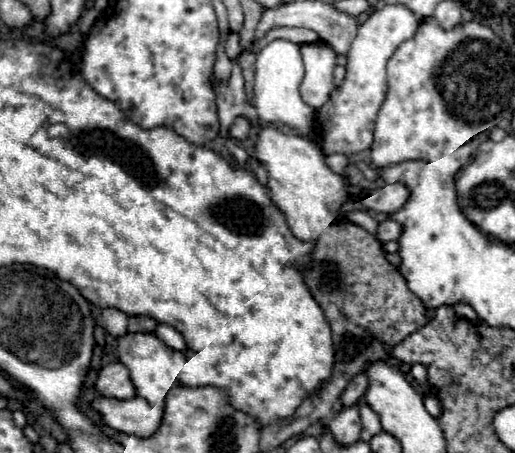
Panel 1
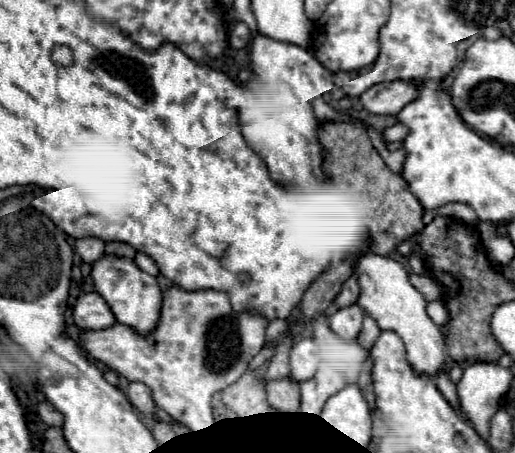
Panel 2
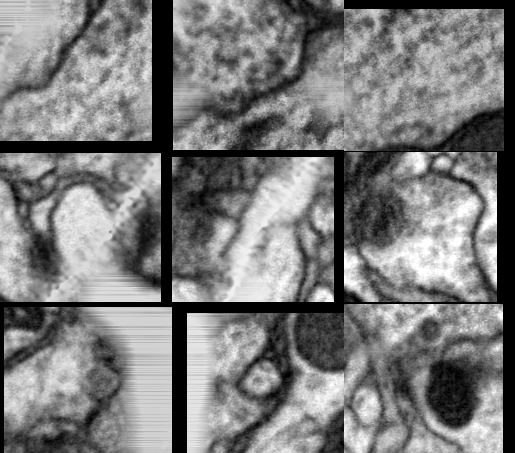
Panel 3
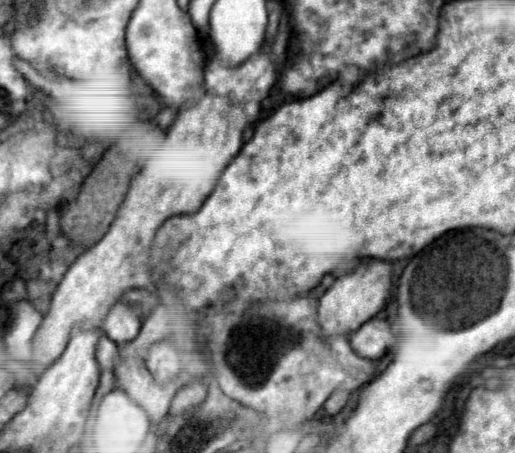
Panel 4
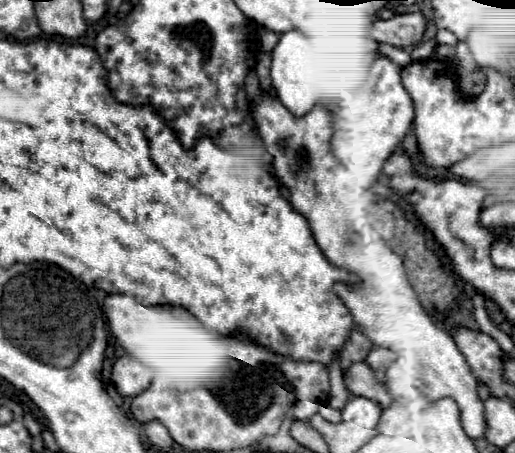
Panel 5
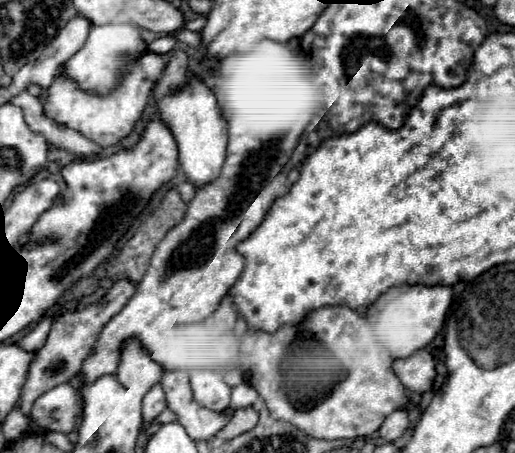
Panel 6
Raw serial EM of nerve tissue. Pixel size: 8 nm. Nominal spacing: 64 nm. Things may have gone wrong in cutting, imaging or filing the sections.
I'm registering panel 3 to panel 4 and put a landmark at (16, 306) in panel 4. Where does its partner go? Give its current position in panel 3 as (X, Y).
(208, 217)

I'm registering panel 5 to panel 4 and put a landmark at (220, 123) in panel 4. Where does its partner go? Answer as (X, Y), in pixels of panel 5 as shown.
(312, 179)

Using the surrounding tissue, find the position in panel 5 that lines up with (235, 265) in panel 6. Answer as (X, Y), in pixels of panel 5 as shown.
(341, 288)

